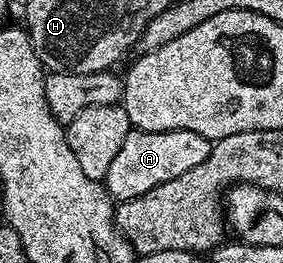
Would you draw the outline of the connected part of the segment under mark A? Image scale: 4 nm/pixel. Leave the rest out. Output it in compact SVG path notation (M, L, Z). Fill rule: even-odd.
M133 129L126 135L118 155L110 162L110 171L106 171L103 186L109 198L117 202L129 201L138 195L146 195L154 187L162 183L170 183L170 179L178 179L178 175L186 175L193 167L198 167L206 155L210 155L213 142L198 135L194 131L142 131Z

